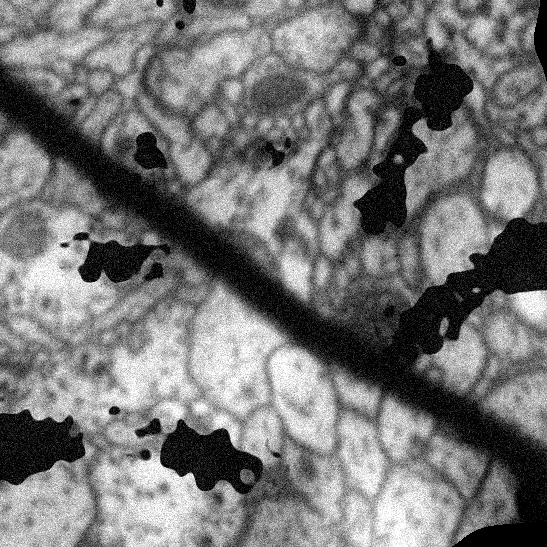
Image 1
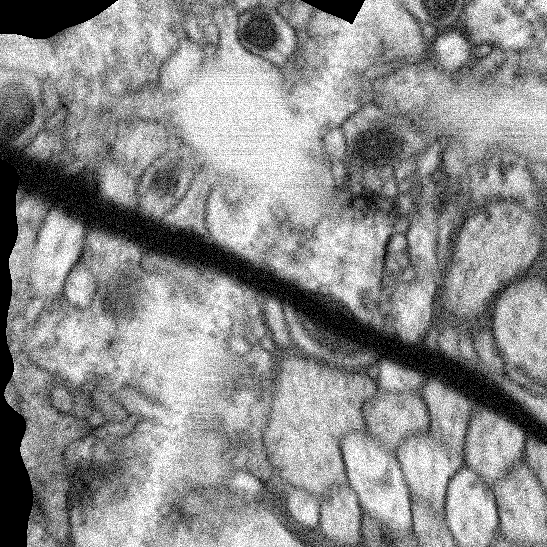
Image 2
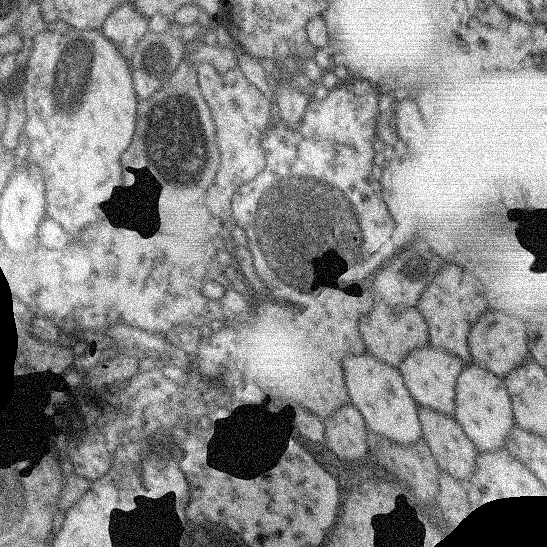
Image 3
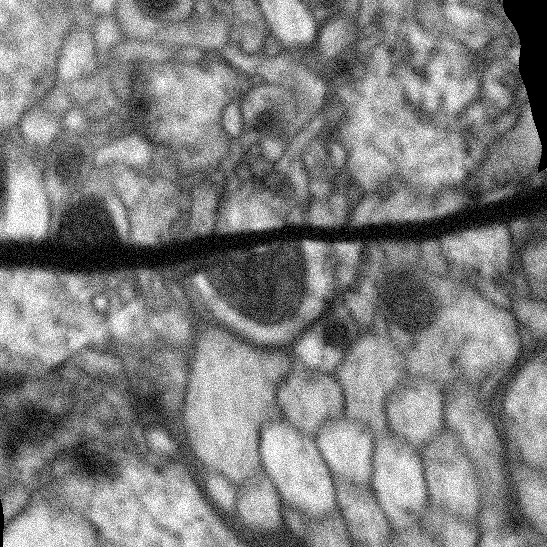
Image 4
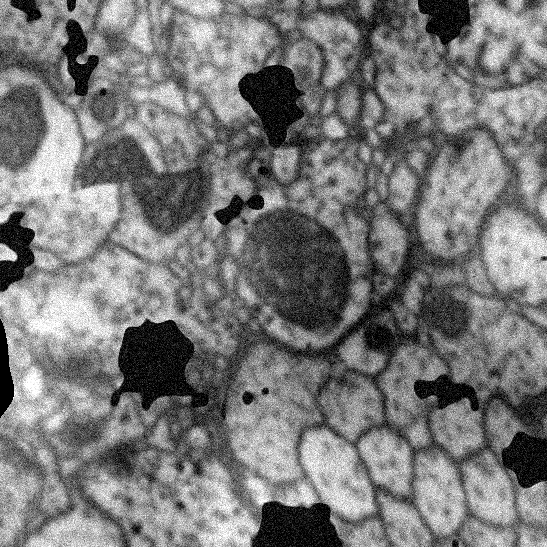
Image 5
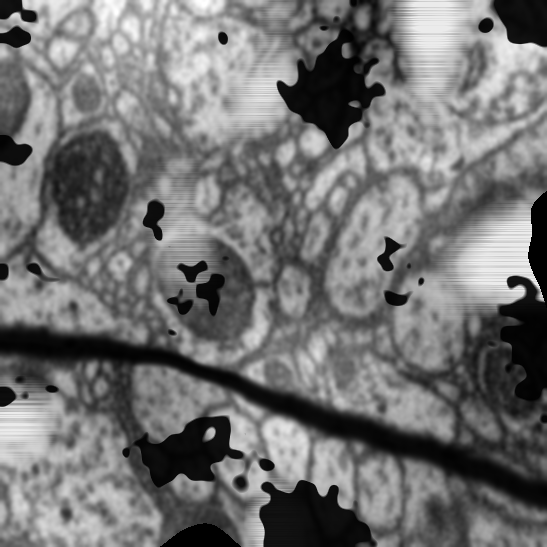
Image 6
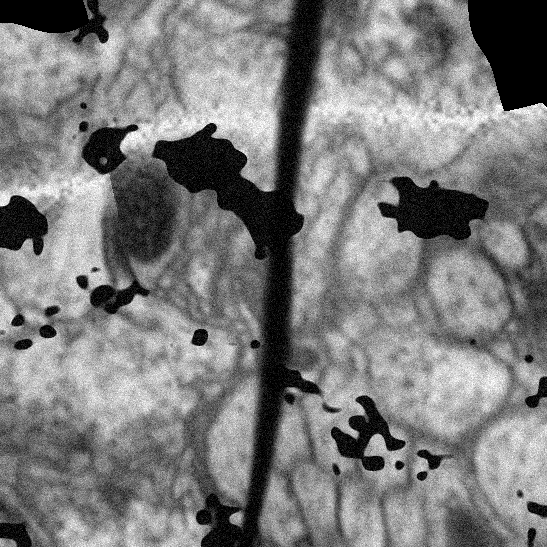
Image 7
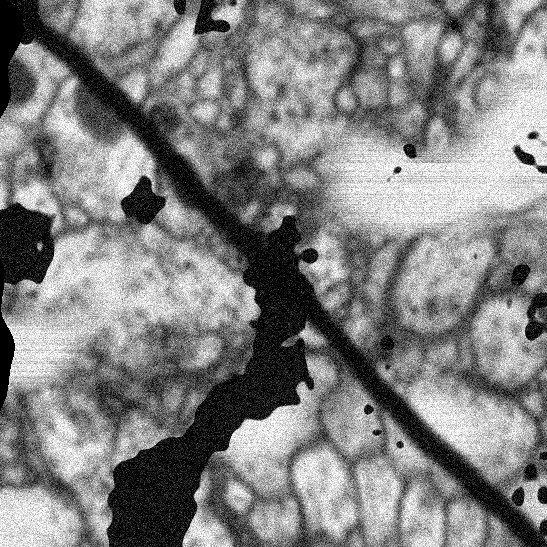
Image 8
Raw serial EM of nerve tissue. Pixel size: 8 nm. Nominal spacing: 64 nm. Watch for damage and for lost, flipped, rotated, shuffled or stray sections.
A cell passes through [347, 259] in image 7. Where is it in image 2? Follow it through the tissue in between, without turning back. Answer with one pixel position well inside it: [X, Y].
[498, 242]

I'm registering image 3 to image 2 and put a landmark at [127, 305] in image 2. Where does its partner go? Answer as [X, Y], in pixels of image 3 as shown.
[101, 243]

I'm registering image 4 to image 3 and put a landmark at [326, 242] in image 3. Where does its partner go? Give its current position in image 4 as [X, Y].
[269, 268]

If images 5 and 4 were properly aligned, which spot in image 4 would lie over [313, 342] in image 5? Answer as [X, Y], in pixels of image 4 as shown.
[270, 339]

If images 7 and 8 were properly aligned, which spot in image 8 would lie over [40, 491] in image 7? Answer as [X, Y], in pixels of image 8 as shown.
[40, 391]

